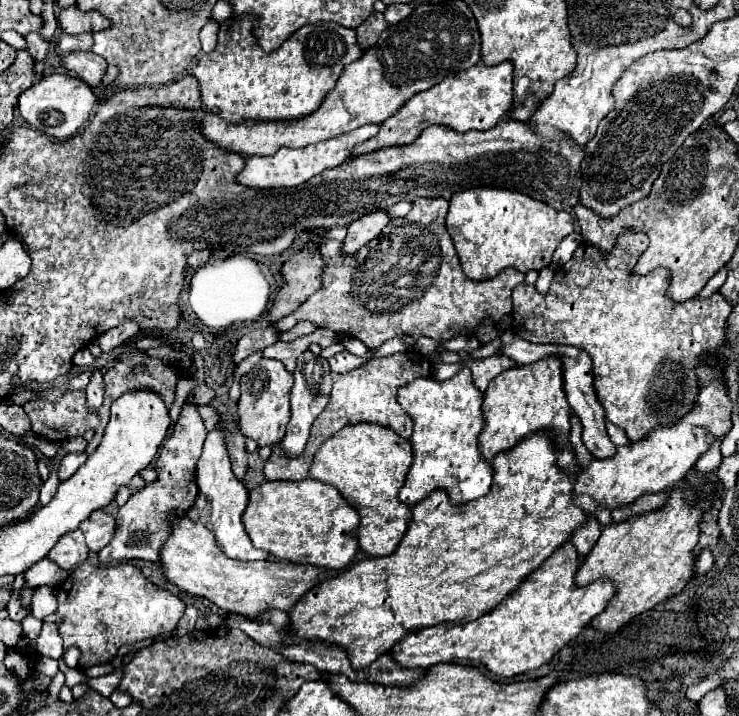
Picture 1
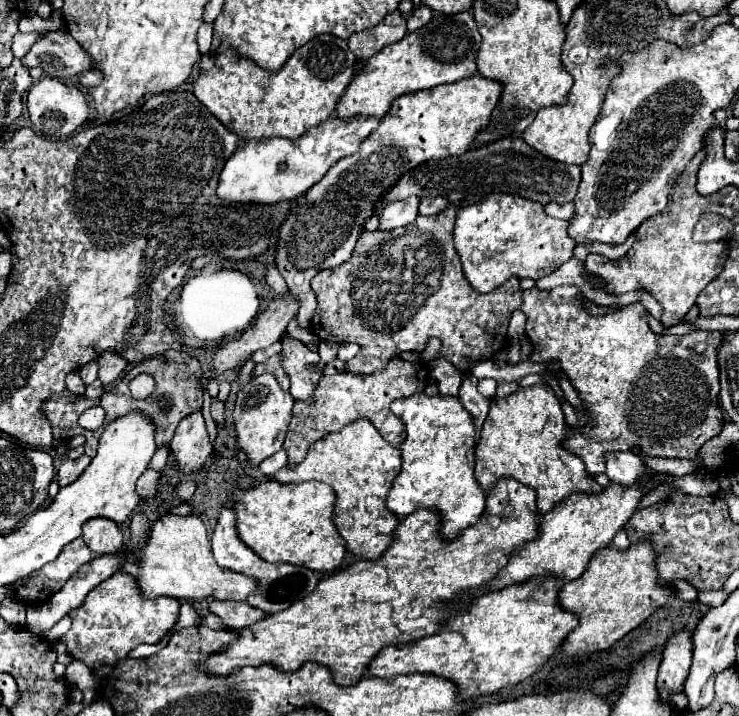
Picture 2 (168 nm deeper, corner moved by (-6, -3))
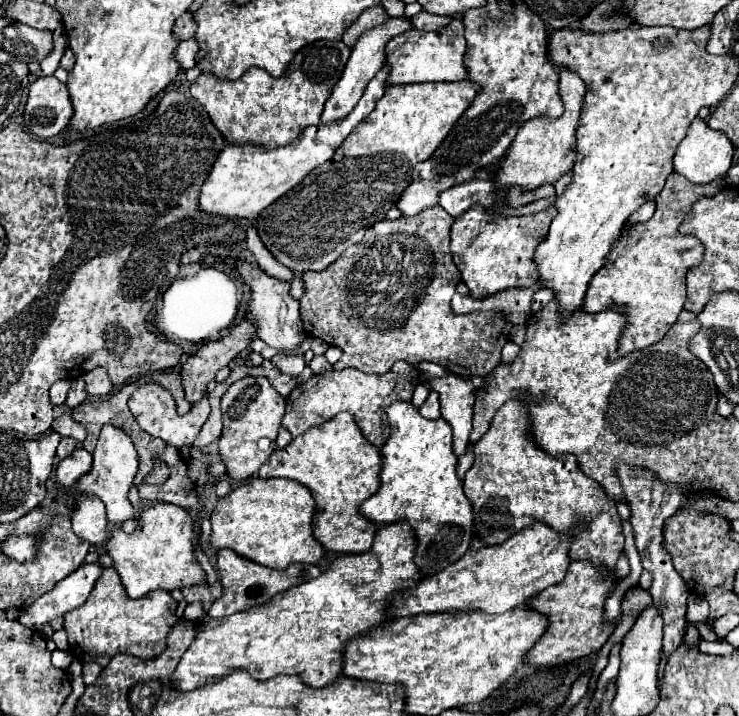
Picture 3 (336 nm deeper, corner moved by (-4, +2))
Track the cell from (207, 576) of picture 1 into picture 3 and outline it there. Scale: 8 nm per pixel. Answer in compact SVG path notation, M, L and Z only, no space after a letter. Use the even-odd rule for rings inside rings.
M152 504L138 512L138 526L132 534L114 530L106 542L108 554L114 558L122 584L130 598L142 598L154 590L182 590L206 582L206 572L194 556L194 522L192 516L174 504Z

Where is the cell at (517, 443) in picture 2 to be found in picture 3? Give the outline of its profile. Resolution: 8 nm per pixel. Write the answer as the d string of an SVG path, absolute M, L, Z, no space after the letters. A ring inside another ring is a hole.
M510 398L506 404L498 408L494 414L488 432L474 444L474 464L464 476L464 490L474 502L474 532L484 544L500 544L510 534L532 526L534 522L546 522L558 532L566 532L578 522L584 522L584 530L576 530L574 534L574 546L570 550L572 560L594 560L600 570L612 570L618 560L618 552L624 548L624 534L620 526L620 516L616 512L614 500L608 498L608 494L602 490L598 482L592 478L586 478L578 470L578 462L574 454L558 454L552 456L544 452L534 438L530 436L530 412L526 410L526 402L522 398Z

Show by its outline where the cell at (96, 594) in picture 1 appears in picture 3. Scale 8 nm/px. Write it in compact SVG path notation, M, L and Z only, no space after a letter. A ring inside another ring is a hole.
M106 568L96 580L88 600L80 608L64 614L70 654L80 662L98 662L100 666L106 666L114 654L154 658L166 648L166 634L170 626L178 622L176 608L178 602L166 590L156 590L154 594L146 594L146 598L132 600L124 590L118 572Z

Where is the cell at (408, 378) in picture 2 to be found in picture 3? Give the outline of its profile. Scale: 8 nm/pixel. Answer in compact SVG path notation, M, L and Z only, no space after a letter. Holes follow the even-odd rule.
M398 360L386 374L364 374L356 368L314 374L308 382L296 386L286 398L286 414L282 420L282 428L286 428L296 438L310 428L332 420L340 412L350 412L356 416L356 422L360 424L366 440L376 446L382 446L390 434L390 426L386 422L386 408L394 400L412 398L412 392L418 382L420 372L404 360Z

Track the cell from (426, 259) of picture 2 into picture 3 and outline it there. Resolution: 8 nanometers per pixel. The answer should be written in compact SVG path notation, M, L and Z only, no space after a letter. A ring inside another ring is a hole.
M438 204L412 218L376 222L366 230L362 242L358 242L358 246L350 246L350 250L330 266L330 270L304 274L306 294L300 302L304 330L330 346L340 346L344 350L344 368L384 374L396 360L406 360L410 364L428 360L462 378L486 376L500 364L500 350L510 336L512 324L502 312L494 310L470 314L452 312L450 300L456 294L458 282L462 282L450 252L452 222L454 218Z

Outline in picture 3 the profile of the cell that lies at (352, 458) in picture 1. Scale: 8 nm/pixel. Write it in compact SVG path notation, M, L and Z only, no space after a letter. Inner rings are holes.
M350 412L334 416L330 422L308 430L294 438L284 450L274 450L258 476L262 478L290 478L308 486L316 500L314 532L318 542L332 552L368 552L374 542L378 526L358 514L362 502L380 486L382 452L372 446L360 432Z

